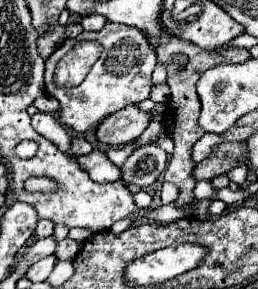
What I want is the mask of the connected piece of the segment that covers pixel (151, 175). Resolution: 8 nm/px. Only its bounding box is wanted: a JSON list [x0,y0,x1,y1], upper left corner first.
[121,143,167,185]

